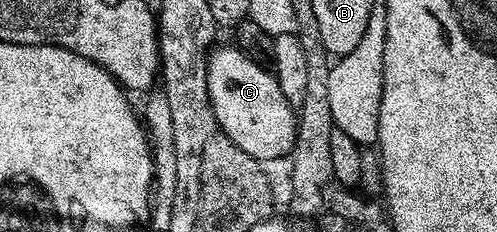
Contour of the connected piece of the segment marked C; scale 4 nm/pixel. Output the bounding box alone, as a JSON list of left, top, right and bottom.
[206,46,298,164]

